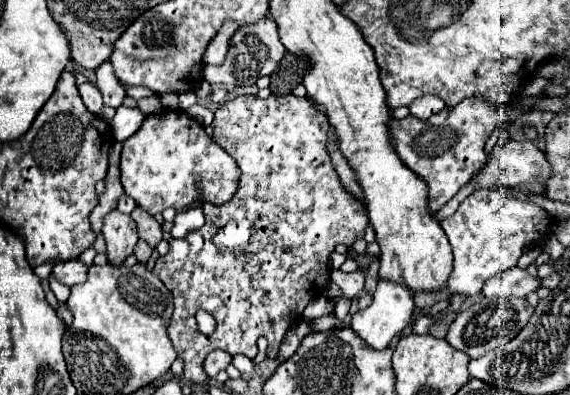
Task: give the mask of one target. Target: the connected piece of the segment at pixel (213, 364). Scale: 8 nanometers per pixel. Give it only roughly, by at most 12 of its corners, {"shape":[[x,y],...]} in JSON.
{"shape":[[211,351],[203,369],[209,377],[225,371],[233,357],[225,351]]}

